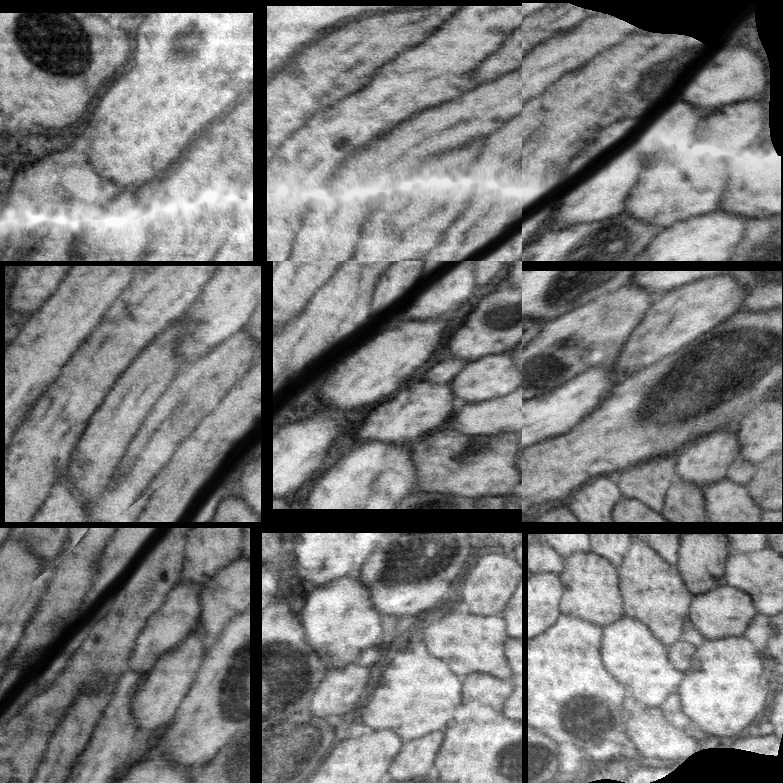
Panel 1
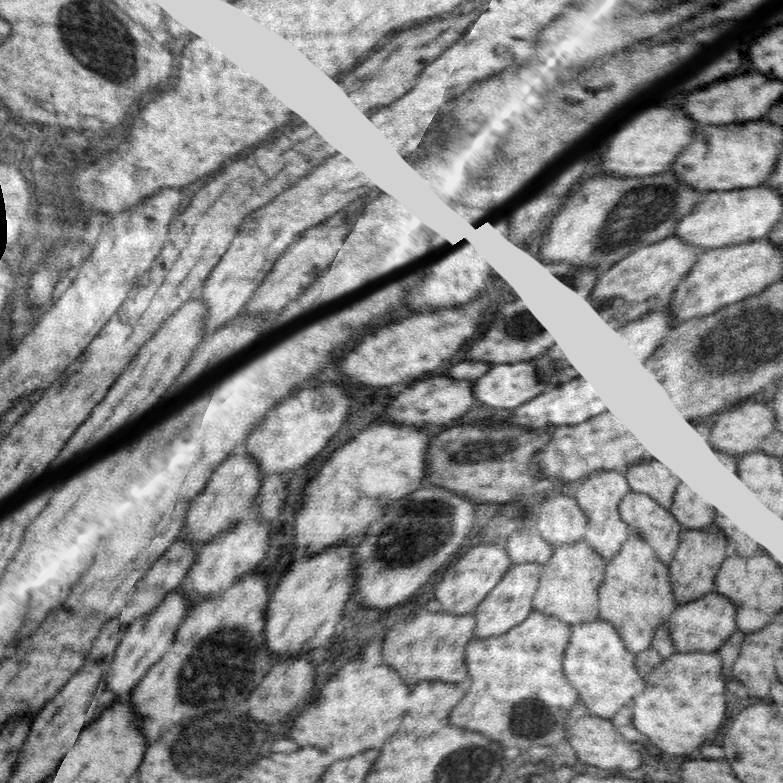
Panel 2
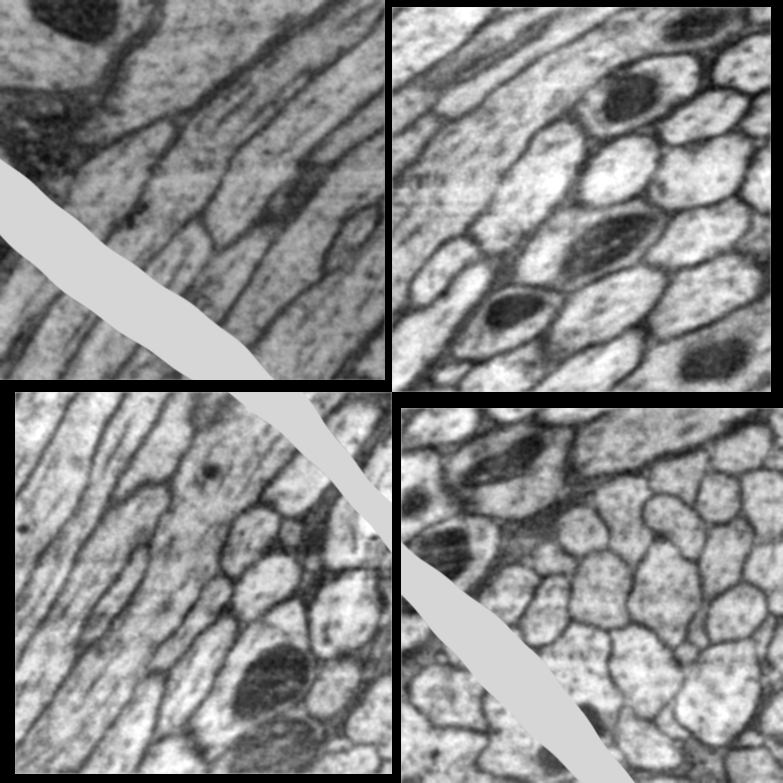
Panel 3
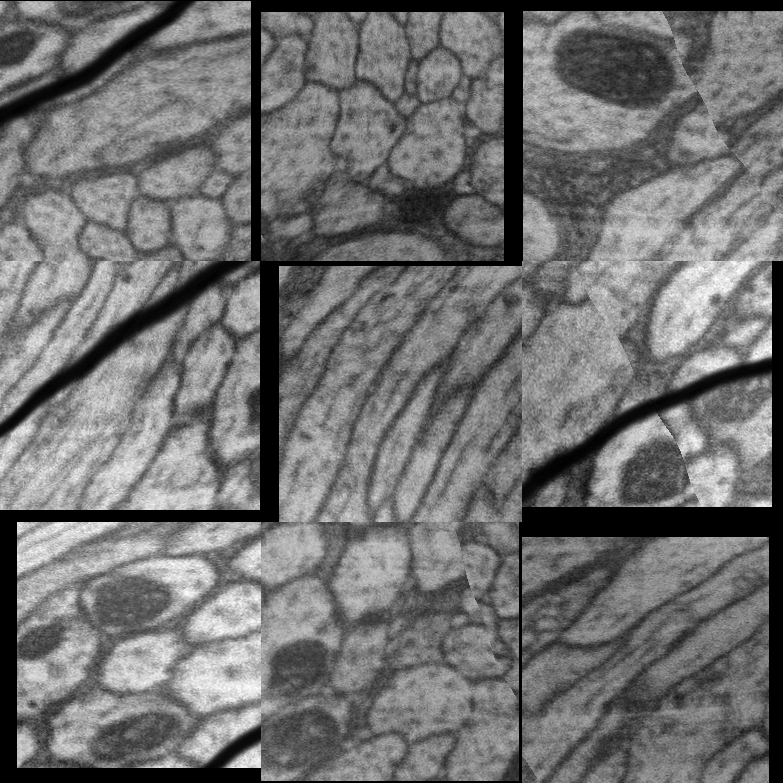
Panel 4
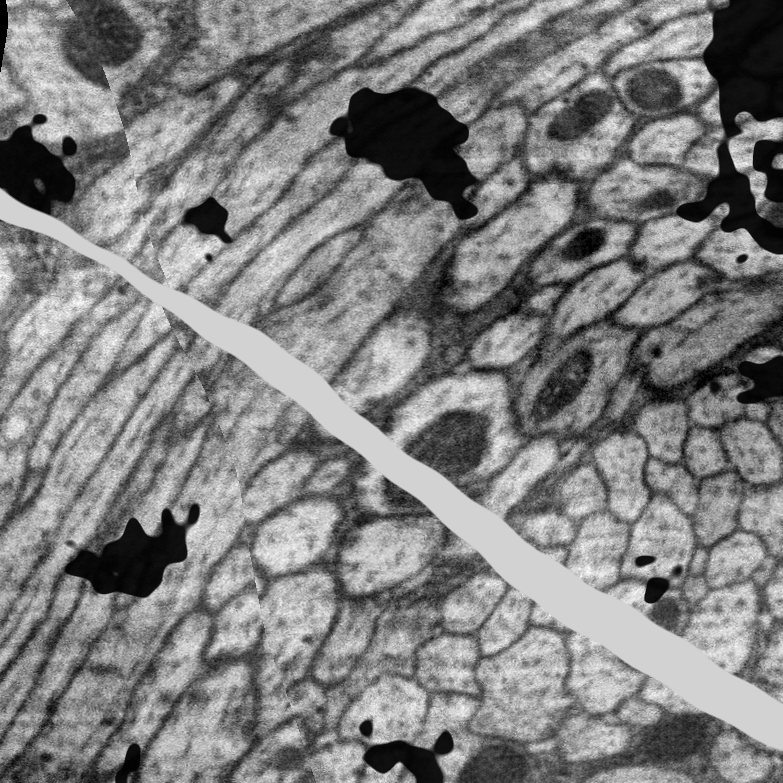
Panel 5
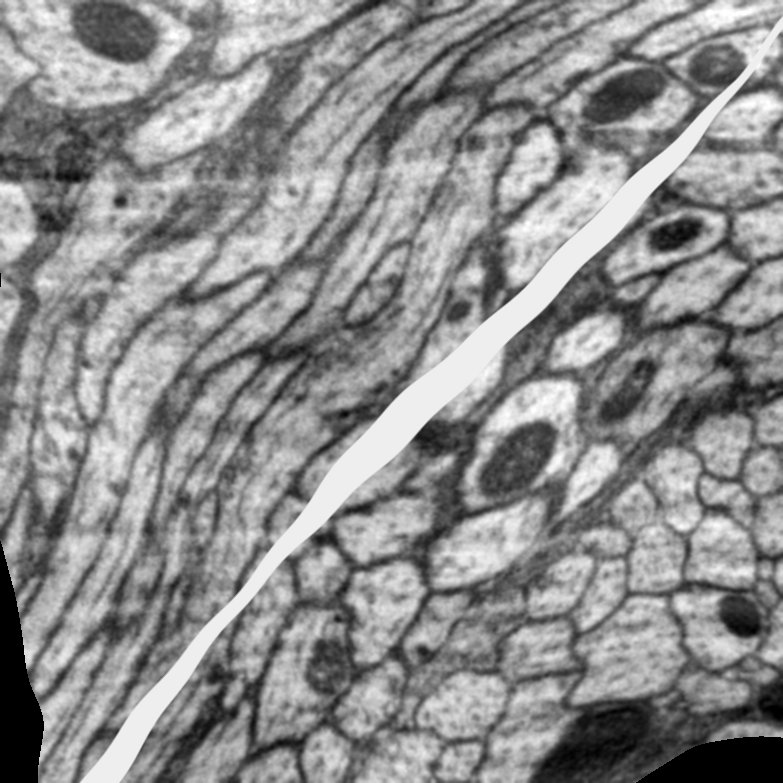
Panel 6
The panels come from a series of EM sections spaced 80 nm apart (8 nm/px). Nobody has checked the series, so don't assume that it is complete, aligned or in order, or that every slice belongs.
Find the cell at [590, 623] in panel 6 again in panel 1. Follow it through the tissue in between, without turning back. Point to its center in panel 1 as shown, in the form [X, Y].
[539, 606]

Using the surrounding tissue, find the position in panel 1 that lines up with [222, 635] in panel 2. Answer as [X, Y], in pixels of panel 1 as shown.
[276, 648]

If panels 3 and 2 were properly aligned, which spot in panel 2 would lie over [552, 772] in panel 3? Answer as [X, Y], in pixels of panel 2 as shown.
[528, 732]

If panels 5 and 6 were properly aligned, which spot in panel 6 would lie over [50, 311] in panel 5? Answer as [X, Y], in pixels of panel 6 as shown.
[72, 250]

